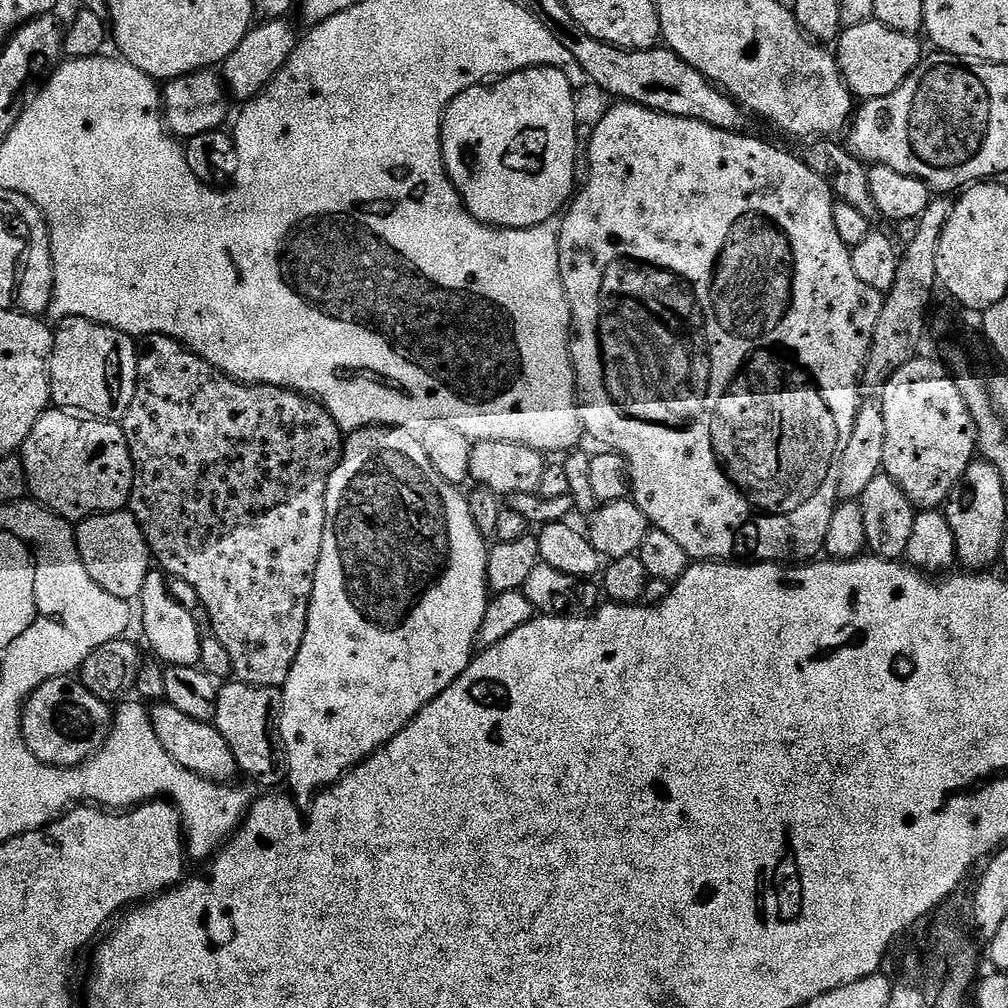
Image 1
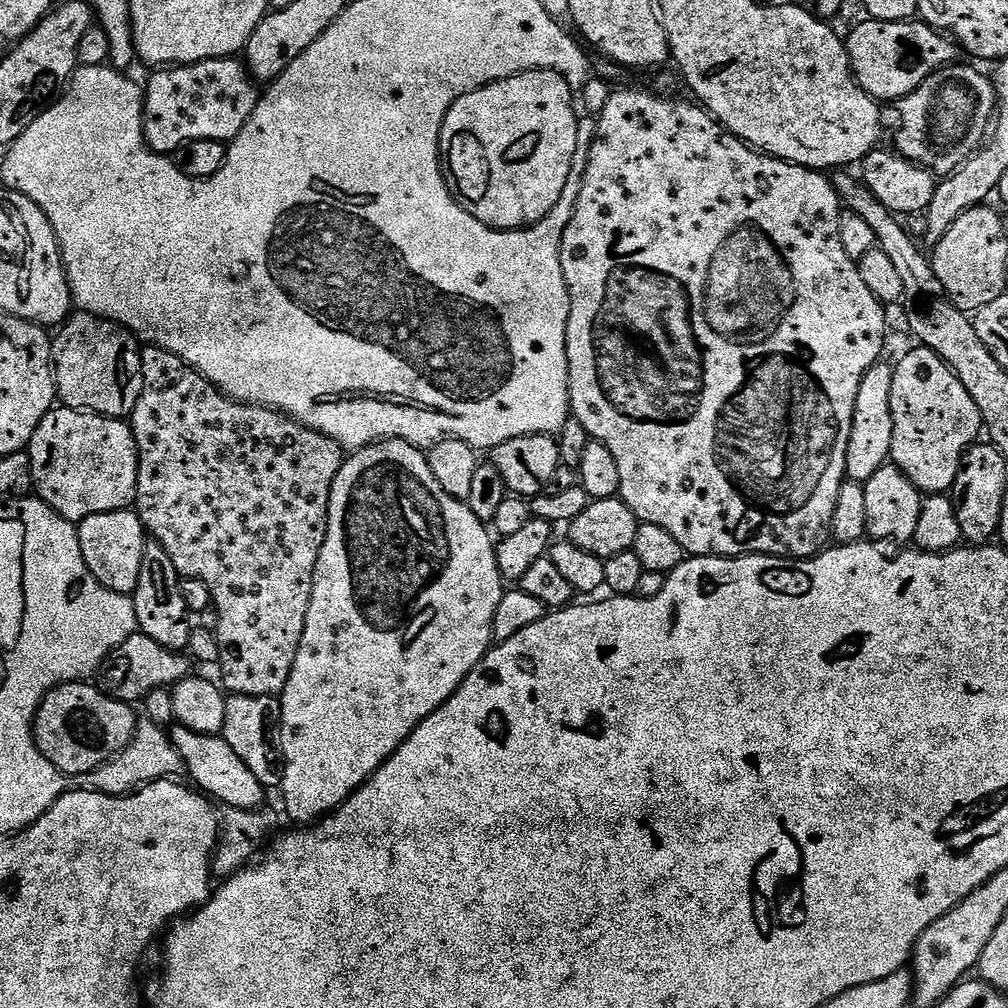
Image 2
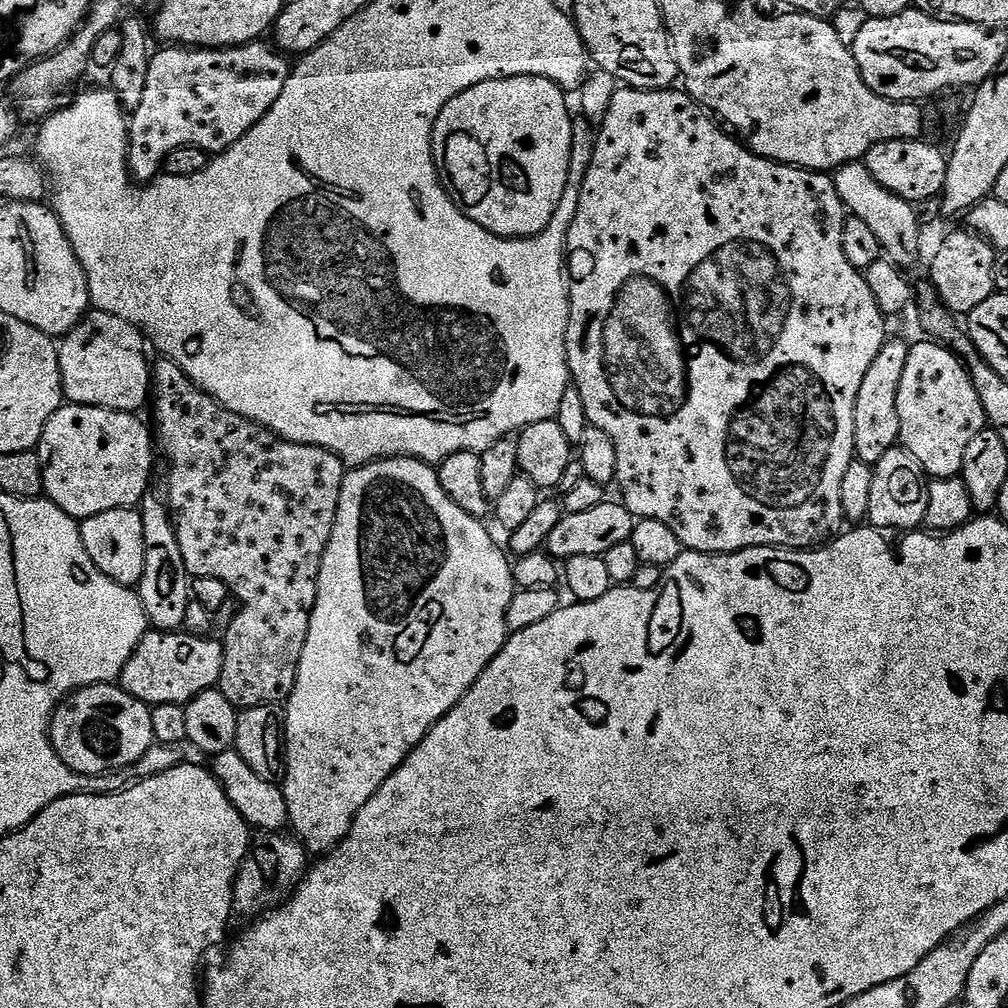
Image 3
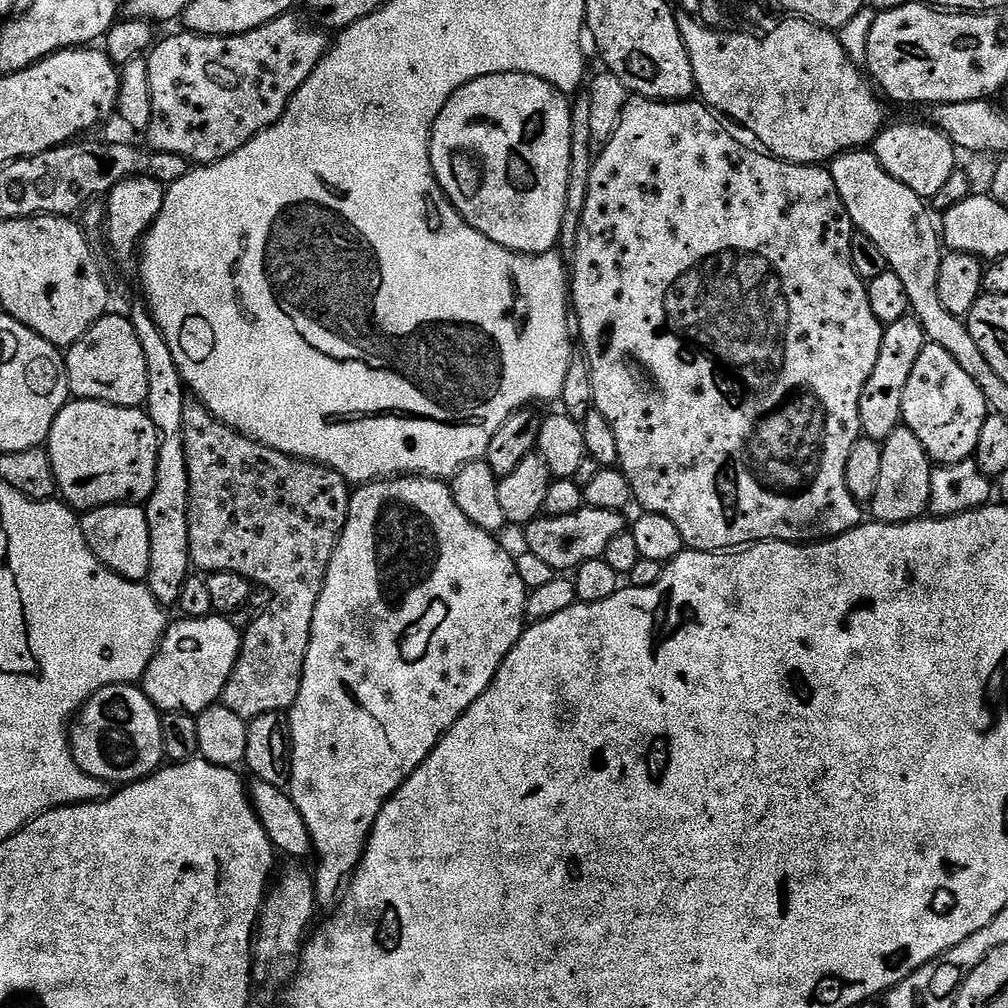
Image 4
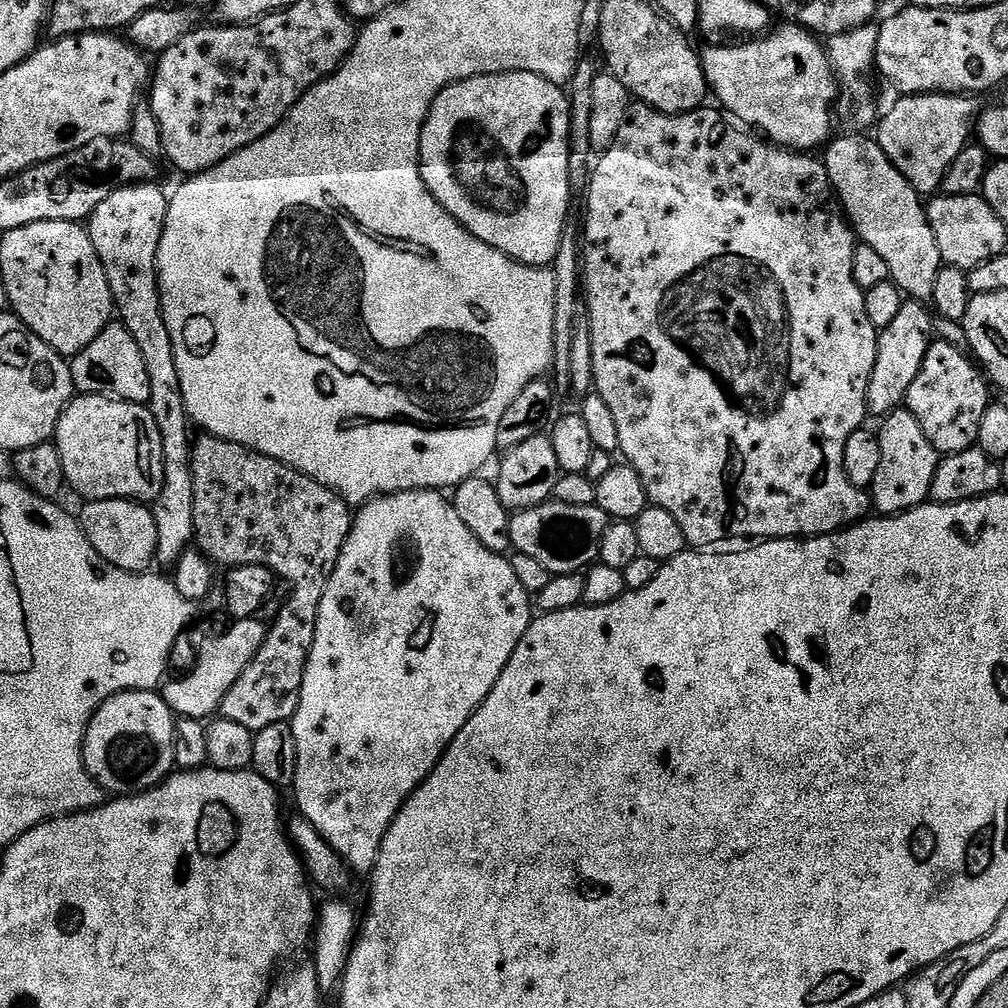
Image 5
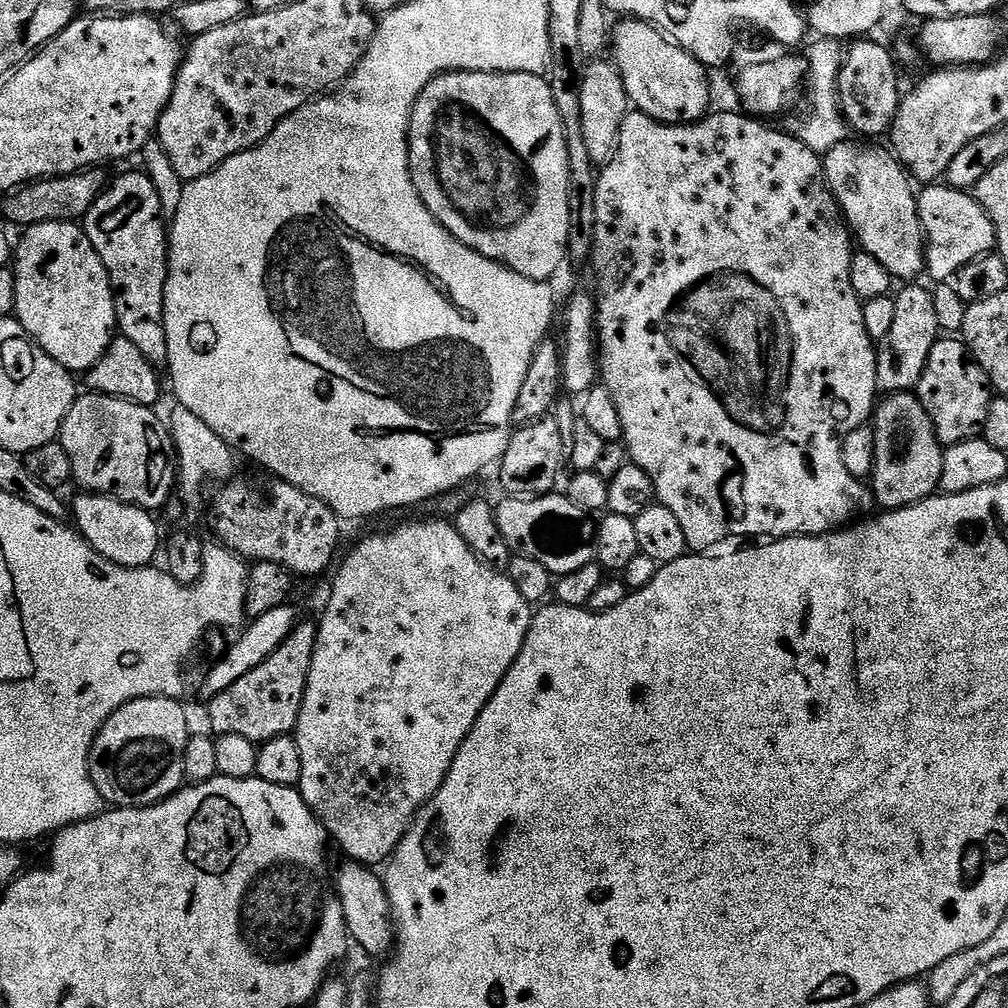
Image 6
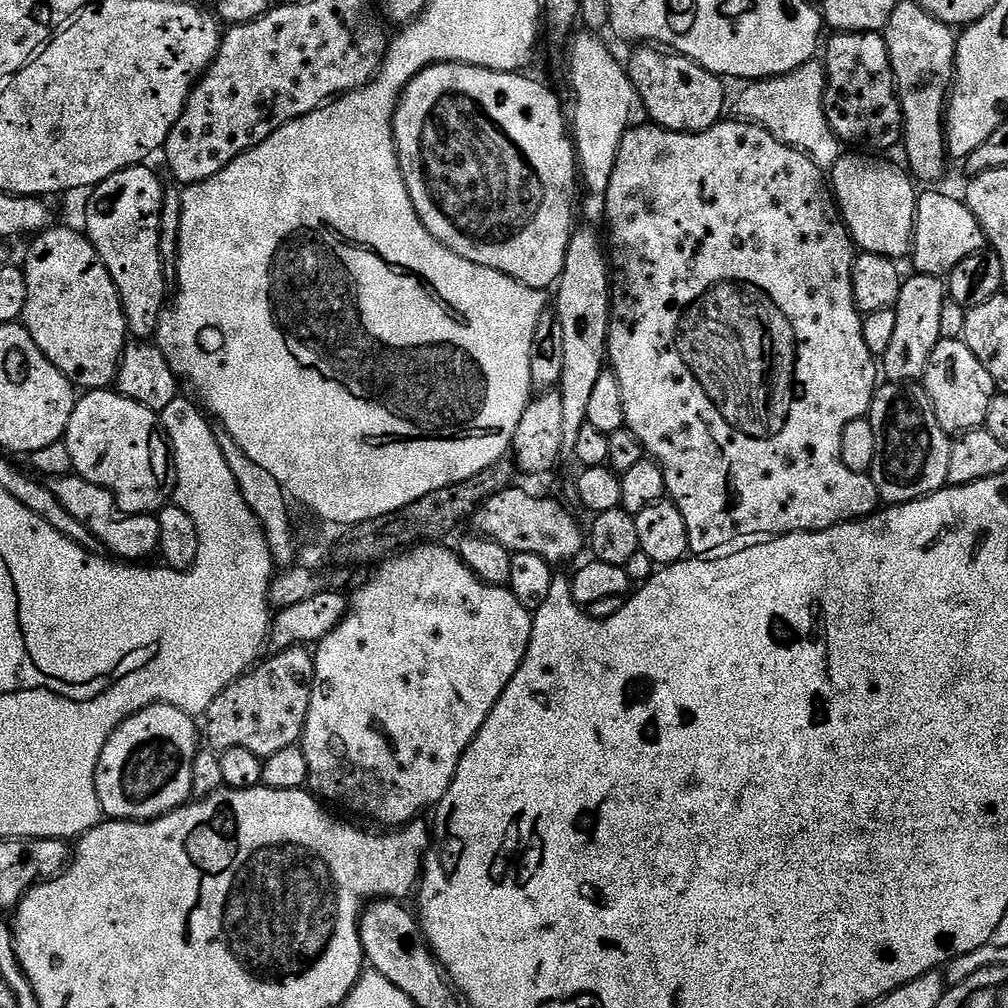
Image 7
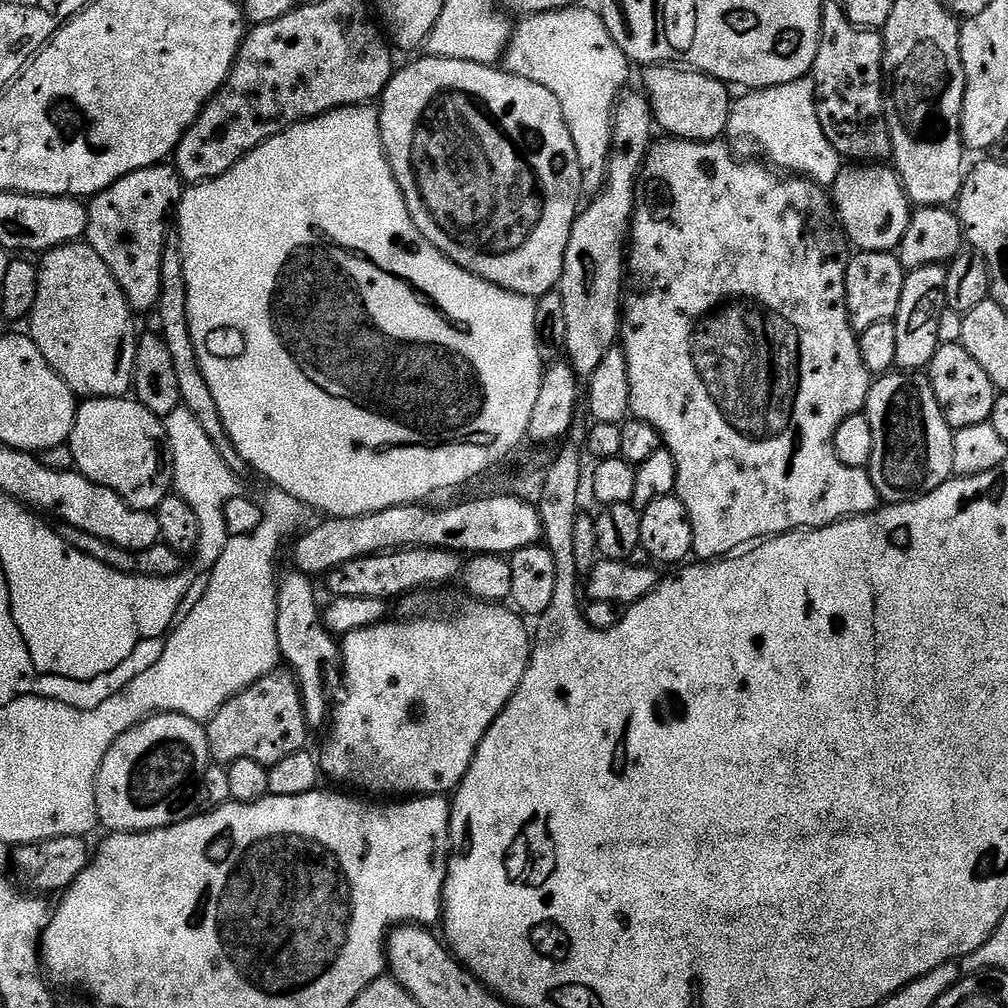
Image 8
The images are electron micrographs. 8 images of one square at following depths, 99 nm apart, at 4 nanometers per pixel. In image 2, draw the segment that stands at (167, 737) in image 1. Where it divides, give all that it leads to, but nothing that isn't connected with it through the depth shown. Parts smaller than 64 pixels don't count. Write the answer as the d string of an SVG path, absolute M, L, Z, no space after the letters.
M177 723L171 729L170 737L176 752L180 755L180 761L184 764L184 772L186 776L189 776L187 779L205 796L221 805L224 803L225 809L251 808L256 810L263 805L260 803L266 795L264 784L258 782L258 778L254 778L250 766L246 766L246 762L242 762L242 758L234 754L230 742L226 742L223 735L200 734L182 723Z

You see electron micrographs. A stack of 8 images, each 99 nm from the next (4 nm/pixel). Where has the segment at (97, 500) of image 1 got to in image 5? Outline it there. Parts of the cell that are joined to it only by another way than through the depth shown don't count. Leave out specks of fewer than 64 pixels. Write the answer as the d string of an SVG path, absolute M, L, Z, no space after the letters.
M77 395L60 416L54 443L58 454L62 454L62 470L67 487L73 488L81 496L81 501L154 502L160 497L164 485L162 434L158 434L158 422L154 422L152 411L147 406L131 404L125 400L111 400L105 396Z

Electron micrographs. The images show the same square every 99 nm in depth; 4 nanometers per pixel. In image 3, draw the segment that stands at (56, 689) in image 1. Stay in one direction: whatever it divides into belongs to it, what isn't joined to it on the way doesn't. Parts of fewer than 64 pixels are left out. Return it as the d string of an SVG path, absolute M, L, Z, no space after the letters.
M115 683L110 684L92 684L89 688L77 688L75 692L69 692L68 697L52 712L52 724L48 728L48 737L52 740L52 749L58 754L58 758L62 758L62 762L66 762L66 766L70 766L72 772L76 772L80 776L107 776L109 774L120 774L125 770L131 769L142 759L143 755L154 745L152 738L152 727L150 726L150 718L152 717L152 708L147 704L143 704L141 700L136 700L131 694L125 692L123 688Z

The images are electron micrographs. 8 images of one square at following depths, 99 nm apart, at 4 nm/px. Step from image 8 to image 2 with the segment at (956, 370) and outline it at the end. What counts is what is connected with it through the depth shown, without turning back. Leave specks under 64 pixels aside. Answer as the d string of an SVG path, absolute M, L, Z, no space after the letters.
M916 346L909 356L895 365L894 386L890 390L890 408L894 414L894 442L891 463L903 470L924 494L944 494L956 481L964 453L981 439L984 419L970 398L970 390L954 374L954 370L929 348Z

